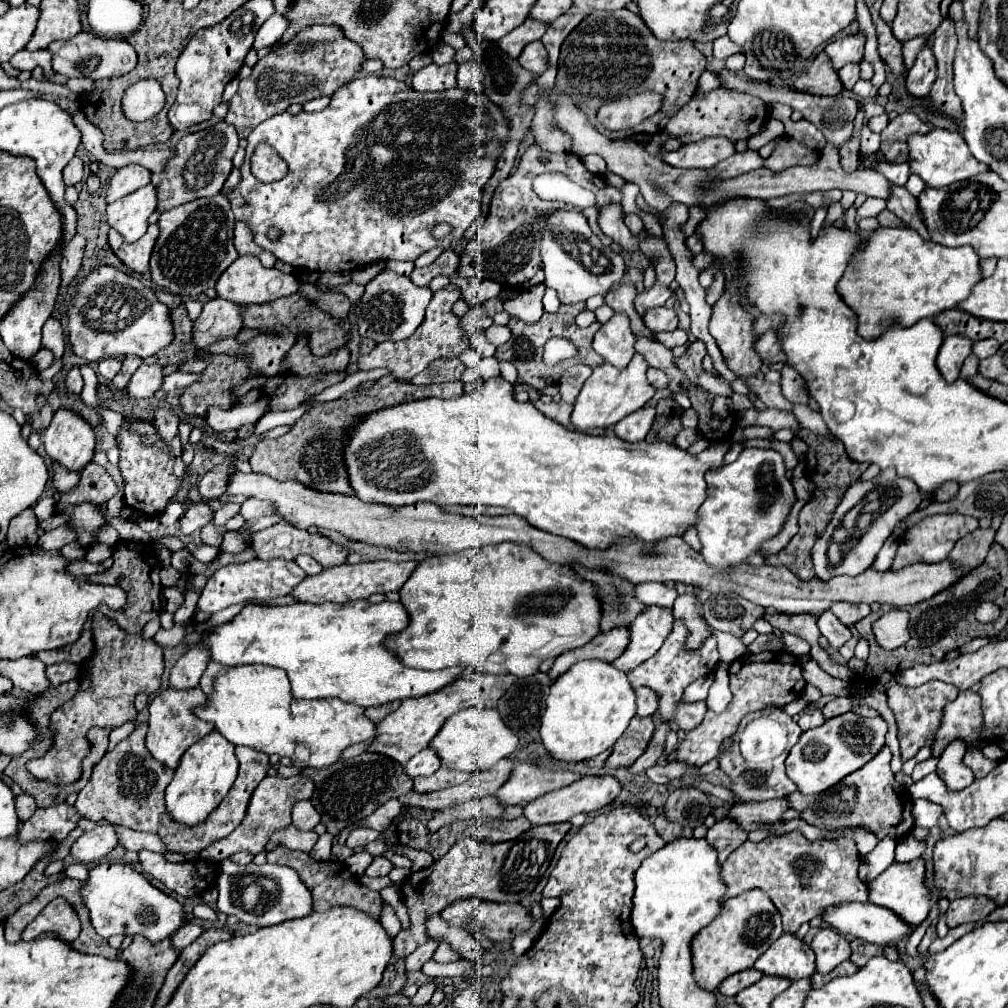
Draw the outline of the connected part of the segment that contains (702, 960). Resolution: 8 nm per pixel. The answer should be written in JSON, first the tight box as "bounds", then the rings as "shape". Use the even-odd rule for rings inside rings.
{"bounds":[690,890,782,992],"shape":[[[748,890],[746,894],[730,898],[728,904],[722,906],[716,920],[692,938],[690,950],[696,984],[702,990],[714,992],[726,976],[752,968],[754,962],[770,948],[770,944],[782,936],[782,932],[780,914],[762,890]]]}

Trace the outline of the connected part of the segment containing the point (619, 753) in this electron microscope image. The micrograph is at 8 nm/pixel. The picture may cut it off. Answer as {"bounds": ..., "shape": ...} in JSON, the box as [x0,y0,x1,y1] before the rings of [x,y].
{"bounds":[606,716,656,768],"shape":[[[636,716],[628,730],[622,734],[620,742],[612,748],[612,754],[606,760],[608,768],[630,768],[646,750],[648,740],[652,738],[652,732],[656,728],[656,722],[652,716],[640,718]]]}

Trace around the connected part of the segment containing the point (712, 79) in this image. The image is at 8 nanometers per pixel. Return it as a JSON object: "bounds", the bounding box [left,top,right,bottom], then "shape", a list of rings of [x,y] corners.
{"bounds":[698,70,720,94],"shape":[[[706,70],[706,72],[700,76],[698,92],[700,92],[700,94],[704,94],[704,92],[710,92],[710,90],[714,90],[714,88],[718,88],[718,86],[720,86],[720,84],[718,84],[716,76],[714,76],[710,70]]]}

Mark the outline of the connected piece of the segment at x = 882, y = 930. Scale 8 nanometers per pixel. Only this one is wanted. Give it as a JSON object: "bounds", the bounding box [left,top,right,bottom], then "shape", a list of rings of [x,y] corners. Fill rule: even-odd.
{"bounds":[820,902,912,944],"shape":[[[846,902],[846,904],[832,904],[820,914],[820,918],[836,928],[844,936],[856,936],[872,944],[888,944],[902,940],[912,928],[904,926],[892,910],[884,910],[872,902]]]}

